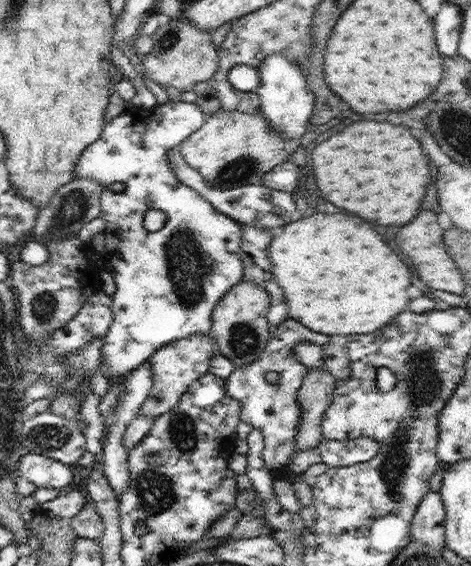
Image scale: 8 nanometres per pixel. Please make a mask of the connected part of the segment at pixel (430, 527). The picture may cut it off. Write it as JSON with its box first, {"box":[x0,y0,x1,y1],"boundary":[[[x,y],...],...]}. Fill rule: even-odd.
{"box":[411,490,446,550],"boundary":[[[430,490],[424,494],[414,514],[411,539],[441,550],[445,545],[445,519],[446,509],[440,492]]]}

